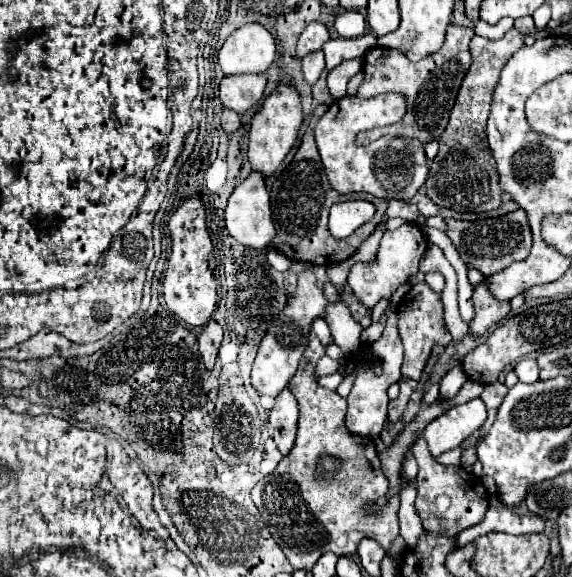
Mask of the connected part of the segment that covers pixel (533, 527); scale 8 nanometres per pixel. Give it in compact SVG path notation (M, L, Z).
M496 494L490 496L490 508L484 516L484 520L478 526L472 526L464 530L462 534L456 534L456 548L464 548L466 544L474 542L478 536L484 536L488 532L506 532L506 534L532 534L542 532L544 522L538 516L532 514L514 514L510 512Z

